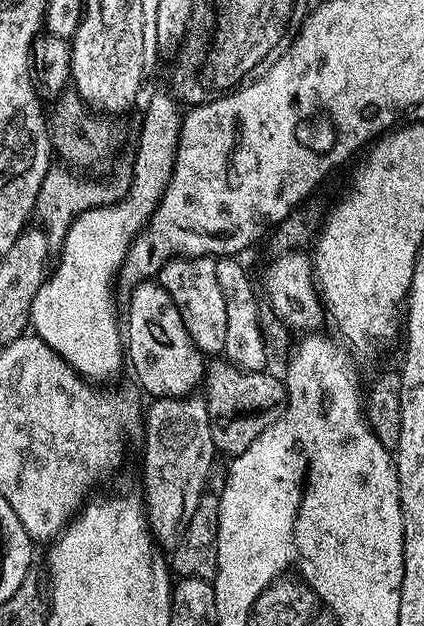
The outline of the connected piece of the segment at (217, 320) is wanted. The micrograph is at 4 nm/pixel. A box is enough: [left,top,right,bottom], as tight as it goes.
[156,255,228,356]

